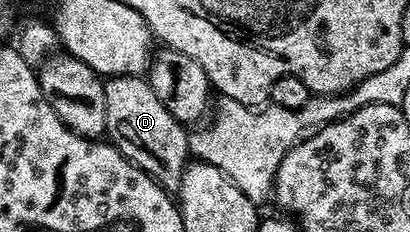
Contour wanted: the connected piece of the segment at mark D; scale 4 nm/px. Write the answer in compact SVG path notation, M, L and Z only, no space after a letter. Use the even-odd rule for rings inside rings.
M117 75L105 82L104 89L106 97L106 135L112 146L117 147L131 163L135 163L140 170L146 172L165 191L175 192L182 181L182 173L190 162L189 132L186 130L185 124L179 123L170 113L170 109L166 109L166 105L162 105L162 101L158 101L158 97L155 96L147 78L138 75Z

